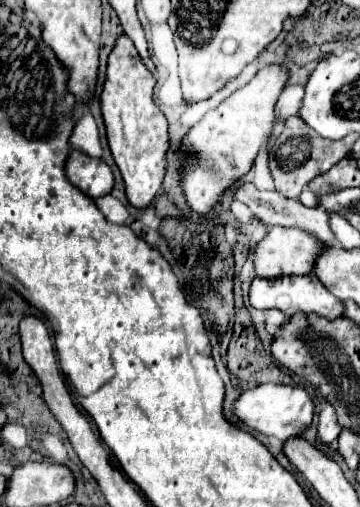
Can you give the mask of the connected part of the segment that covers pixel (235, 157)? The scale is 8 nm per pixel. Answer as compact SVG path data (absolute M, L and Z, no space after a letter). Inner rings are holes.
M280 66L262 68L244 88L226 98L214 112L208 112L188 132L182 142L182 150L192 152L194 158L188 164L184 194L194 212L210 212L224 190L250 170L262 142L274 128L274 104L286 84L286 78L286 70ZM206 160L212 160L212 166L206 166Z

